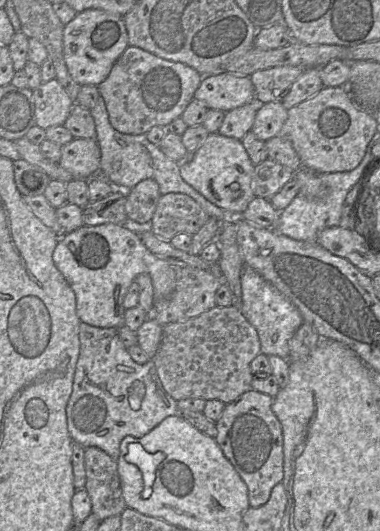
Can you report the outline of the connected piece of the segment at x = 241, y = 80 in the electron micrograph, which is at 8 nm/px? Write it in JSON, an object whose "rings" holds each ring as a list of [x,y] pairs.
{"rings":[[[231,73],[202,76],[202,81],[194,93],[193,99],[200,101],[207,109],[228,112],[254,101],[254,87],[250,76]]]}

